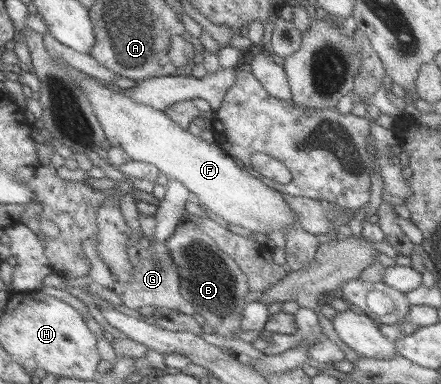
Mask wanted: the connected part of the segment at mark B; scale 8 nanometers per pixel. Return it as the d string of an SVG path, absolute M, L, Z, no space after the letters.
M178 221L172 235L166 240L166 251L179 275L179 293L204 319L204 328L217 337L236 338L234 332L240 323L249 286L247 278L238 270L232 258L218 249L208 236L204 236L190 222Z

